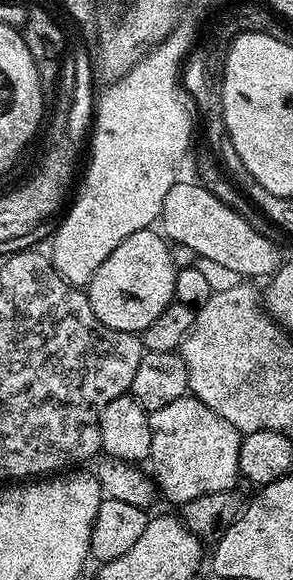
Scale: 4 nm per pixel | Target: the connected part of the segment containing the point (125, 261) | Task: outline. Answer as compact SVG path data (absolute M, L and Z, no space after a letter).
M149 228L126 236L126 240L122 240L122 244L118 244L106 260L102 260L86 287L94 316L98 316L103 326L139 335L150 328L150 324L154 324L154 320L158 320L158 316L162 316L164 309L175 299L177 269L163 233Z

